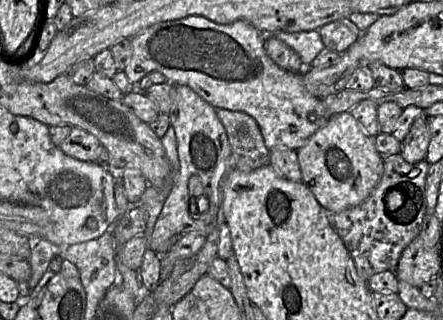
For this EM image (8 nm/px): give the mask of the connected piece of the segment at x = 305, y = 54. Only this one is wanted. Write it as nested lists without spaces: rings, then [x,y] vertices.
[[[317,30],[296,33],[276,32],[263,34],[264,40],[268,36],[274,36],[287,44],[299,55],[304,67],[310,67],[315,57],[325,49]]]

